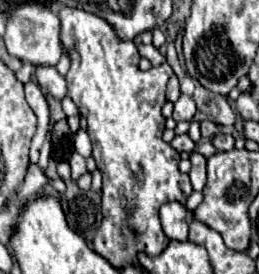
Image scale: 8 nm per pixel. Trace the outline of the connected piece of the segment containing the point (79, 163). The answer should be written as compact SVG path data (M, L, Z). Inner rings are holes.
M77 152L71 154L69 164L71 164L71 178L73 178L73 180L77 180L79 176L83 176L83 174L87 172L87 168L85 168L85 158L83 158L81 154L77 154Z

